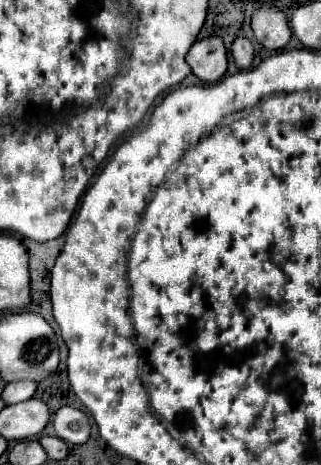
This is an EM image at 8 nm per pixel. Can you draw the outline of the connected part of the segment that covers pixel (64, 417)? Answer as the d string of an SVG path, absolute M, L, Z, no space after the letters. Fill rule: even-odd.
M61 407L53 415L53 427L59 439L71 445L83 445L89 439L89 417L75 407Z

